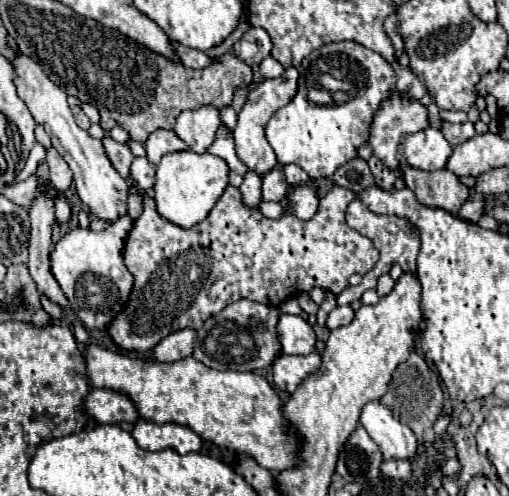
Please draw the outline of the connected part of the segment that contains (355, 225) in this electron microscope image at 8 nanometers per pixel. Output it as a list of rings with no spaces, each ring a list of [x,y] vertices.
[[[354,199],[354,201],[348,205],[346,223],[348,223],[352,229],[356,229],[360,235],[368,237],[368,239],[374,243],[374,247],[380,251],[380,259],[378,259],[376,267],[374,267],[370,273],[366,273],[366,275],[362,277],[362,283],[358,283],[356,287],[346,287],[346,289],[338,295],[338,305],[350,305],[352,301],[360,299],[366,289],[374,289],[376,283],[378,283],[378,277],[380,277],[382,273],[388,273],[394,263],[398,263],[406,273],[416,273],[416,257],[418,257],[418,251],[420,251],[420,235],[418,235],[416,227],[412,227],[406,219],[396,217],[396,215],[376,215],[376,213],[372,213],[370,209],[366,209],[366,207],[362,205],[362,201]]]

